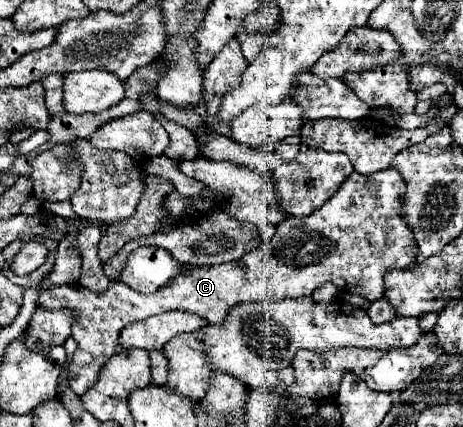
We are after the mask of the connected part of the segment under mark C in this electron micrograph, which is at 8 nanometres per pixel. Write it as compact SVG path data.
M389 167L385 171L377 171L375 175L361 175L353 171L345 183L341 183L339 191L325 201L323 207L313 211L313 215L307 215L305 219L293 219L287 217L283 223L277 225L277 233L269 243L261 243L257 249L245 253L241 259L225 263L225 265L213 265L213 267L191 267L183 275L177 275L175 281L161 287L159 291L151 295L143 295L133 291L121 281L111 281L109 289L103 295L95 295L85 287L71 287L71 285L59 285L41 291L37 305L43 309L61 309L69 307L77 311L77 321L73 325L73 339L77 341L77 351L69 363L69 385L77 395L83 395L97 383L97 373L101 373L101 367L121 351L127 351L119 343L119 333L129 323L147 319L151 315L157 315L161 311L169 309L183 309L193 311L205 317L211 325L225 323L225 317L229 315L229 309L233 309L239 303L249 301L261 301L261 303L277 303L283 299L301 299L309 297L319 285L331 281L339 289L347 293L359 293L361 297L375 301L383 297L383 273L387 269L403 269L417 261L419 251L417 243L413 243L413 231L409 231L409 225L405 219L401 219L400 210L403 206L403 195L406 191L405 181L401 173L395 167Z

